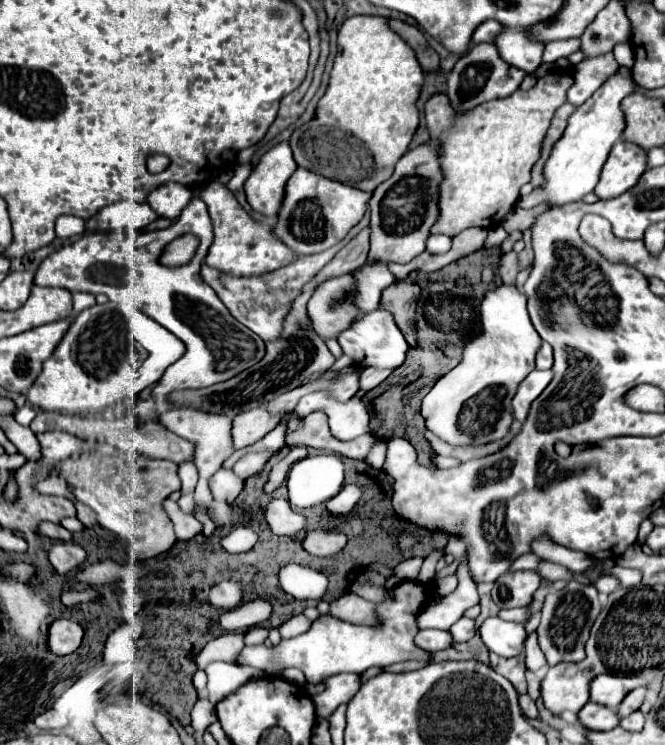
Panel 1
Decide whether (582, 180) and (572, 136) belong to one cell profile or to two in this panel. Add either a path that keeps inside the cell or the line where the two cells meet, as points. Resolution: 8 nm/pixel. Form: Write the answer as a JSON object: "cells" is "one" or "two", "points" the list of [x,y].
{"cells":"one","points":[[579,156]]}

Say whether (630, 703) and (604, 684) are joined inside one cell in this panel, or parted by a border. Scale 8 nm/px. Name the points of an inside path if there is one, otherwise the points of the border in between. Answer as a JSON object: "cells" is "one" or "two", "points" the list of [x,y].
{"cells":"two","points":[[616,711],[621,701],[633,689],[638,689],[644,684]]}

